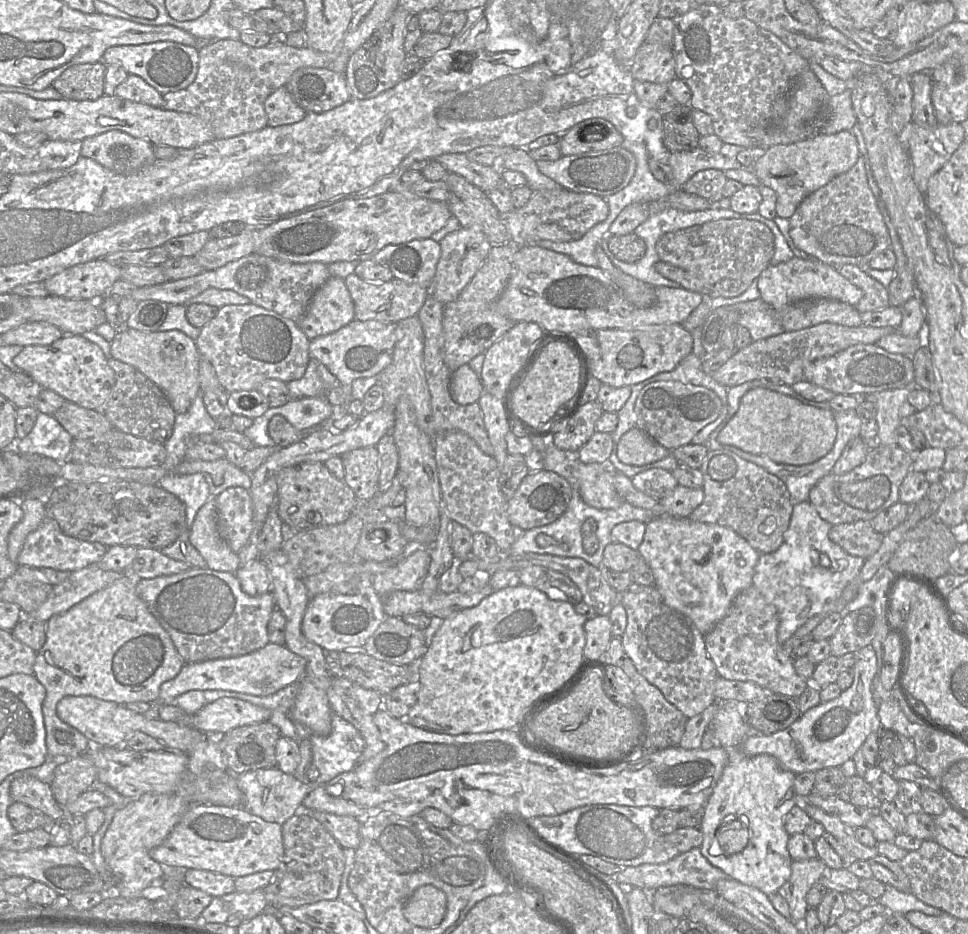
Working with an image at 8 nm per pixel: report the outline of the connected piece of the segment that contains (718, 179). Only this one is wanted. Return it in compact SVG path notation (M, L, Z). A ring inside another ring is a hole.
M706 169L695 173L682 186L682 190L716 203L723 198L723 187L727 181L723 171Z

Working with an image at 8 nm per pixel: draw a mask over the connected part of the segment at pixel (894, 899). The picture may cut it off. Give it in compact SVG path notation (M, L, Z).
M886 886L884 894L877 902L885 906L888 913L905 915L910 911L919 911L928 916L939 916L943 913L919 900L911 892L901 892L892 886Z

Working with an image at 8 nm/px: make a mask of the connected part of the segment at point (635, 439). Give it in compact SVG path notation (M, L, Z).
M637 426L625 432L618 442L618 459L632 466L641 466L664 459L671 453Z

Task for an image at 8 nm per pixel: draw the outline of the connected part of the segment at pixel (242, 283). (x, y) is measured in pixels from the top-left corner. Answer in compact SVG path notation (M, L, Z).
M252 253L215 270L203 270L188 278L137 288L131 297L136 302L157 300L169 305L184 305L208 288L229 289L247 297L252 304L298 322L315 291L330 277L328 265L321 262L292 263Z

